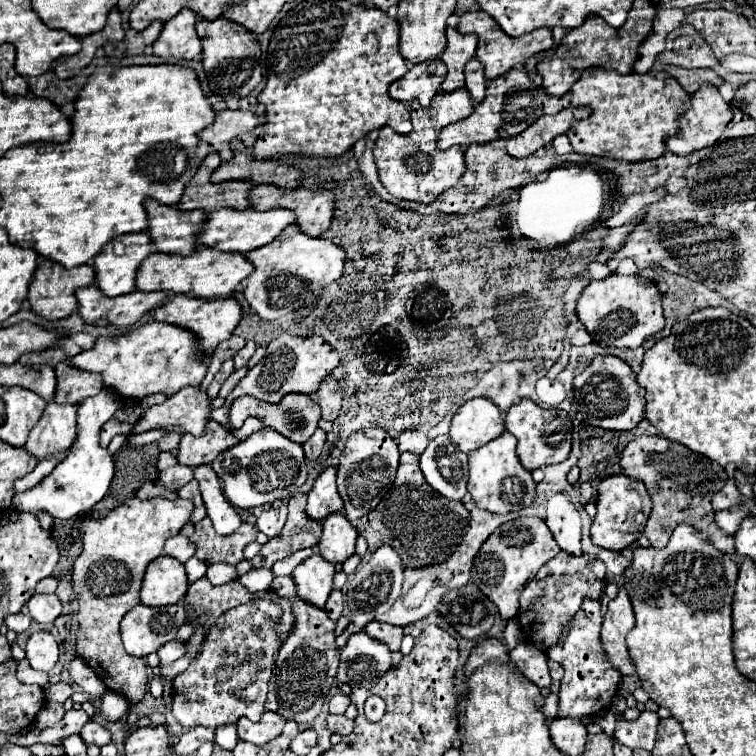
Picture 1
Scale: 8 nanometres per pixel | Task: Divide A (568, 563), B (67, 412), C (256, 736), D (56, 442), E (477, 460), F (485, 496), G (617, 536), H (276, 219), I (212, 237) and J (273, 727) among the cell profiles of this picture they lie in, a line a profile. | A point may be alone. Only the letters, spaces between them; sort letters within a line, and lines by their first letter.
A
B D
C J
E F
G
H I

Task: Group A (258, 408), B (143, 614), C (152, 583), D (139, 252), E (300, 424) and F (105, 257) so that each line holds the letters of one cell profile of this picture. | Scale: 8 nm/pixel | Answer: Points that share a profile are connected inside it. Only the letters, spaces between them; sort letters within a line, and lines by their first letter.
A E
B
C
D F

